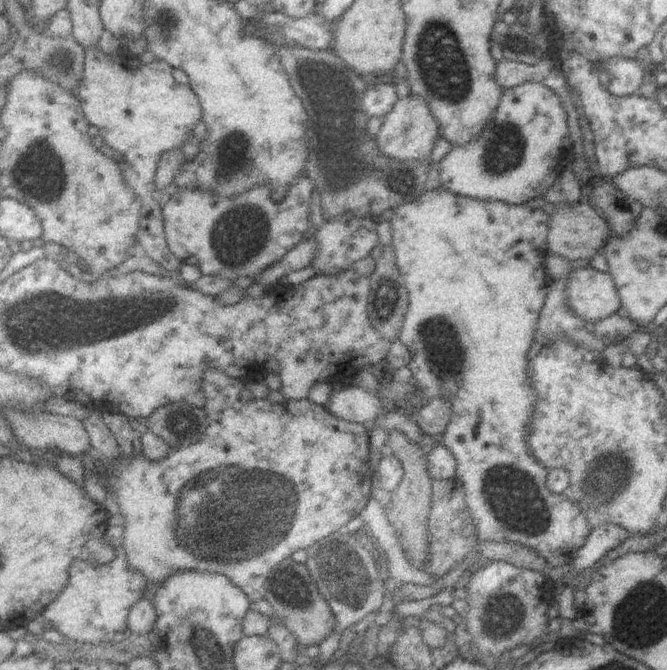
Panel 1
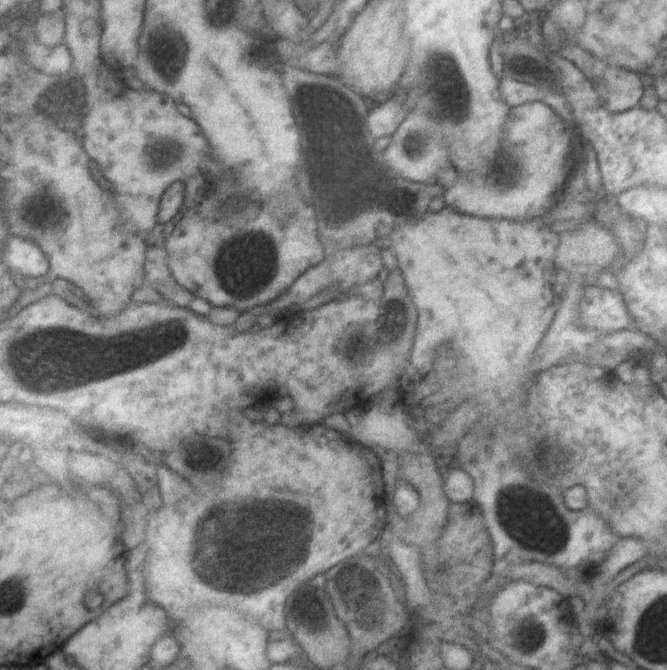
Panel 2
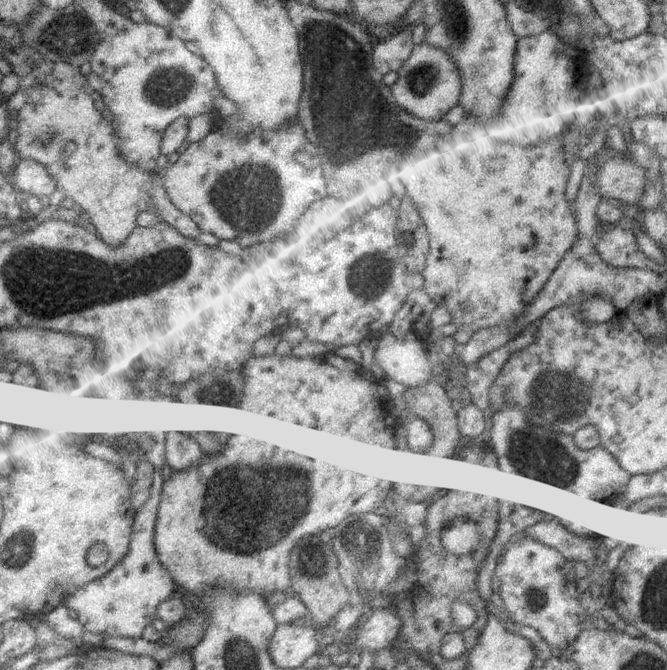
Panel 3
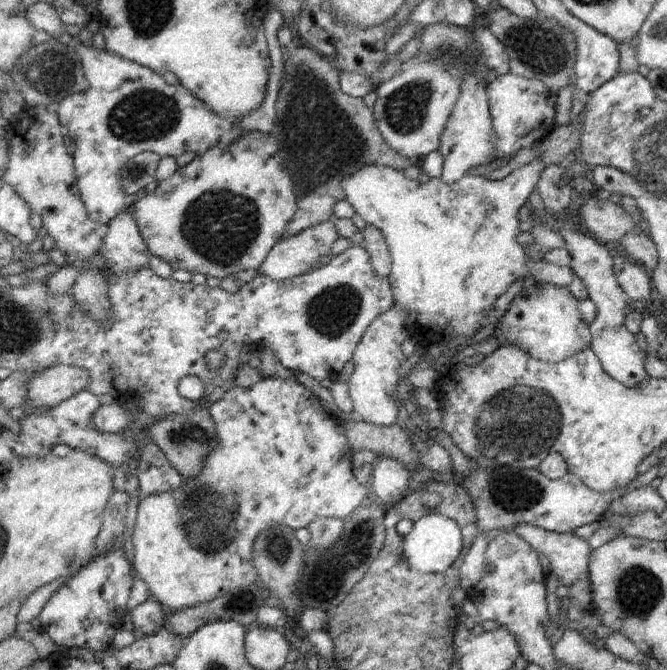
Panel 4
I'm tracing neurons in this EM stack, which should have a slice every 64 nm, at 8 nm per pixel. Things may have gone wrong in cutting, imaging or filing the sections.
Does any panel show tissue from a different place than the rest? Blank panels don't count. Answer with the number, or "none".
none

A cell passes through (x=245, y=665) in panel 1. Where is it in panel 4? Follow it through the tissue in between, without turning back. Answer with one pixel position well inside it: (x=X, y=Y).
(x=268, y=650)

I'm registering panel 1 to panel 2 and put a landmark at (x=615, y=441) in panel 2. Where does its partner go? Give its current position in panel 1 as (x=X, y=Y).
(x=602, y=425)

